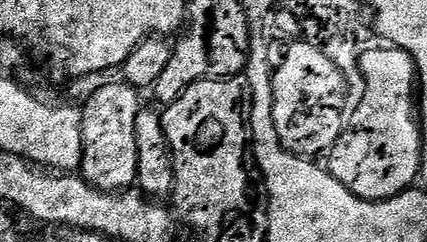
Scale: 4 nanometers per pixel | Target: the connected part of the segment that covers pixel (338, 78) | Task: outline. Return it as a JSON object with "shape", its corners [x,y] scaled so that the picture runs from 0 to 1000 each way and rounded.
{"shape":[[[703,182],[677,186],[672,219],[639,302],[646,587],[684,640],[759,645],[778,624],[808,537],[810,417],[817,417],[810,318],[780,285],[747,202]]]}

